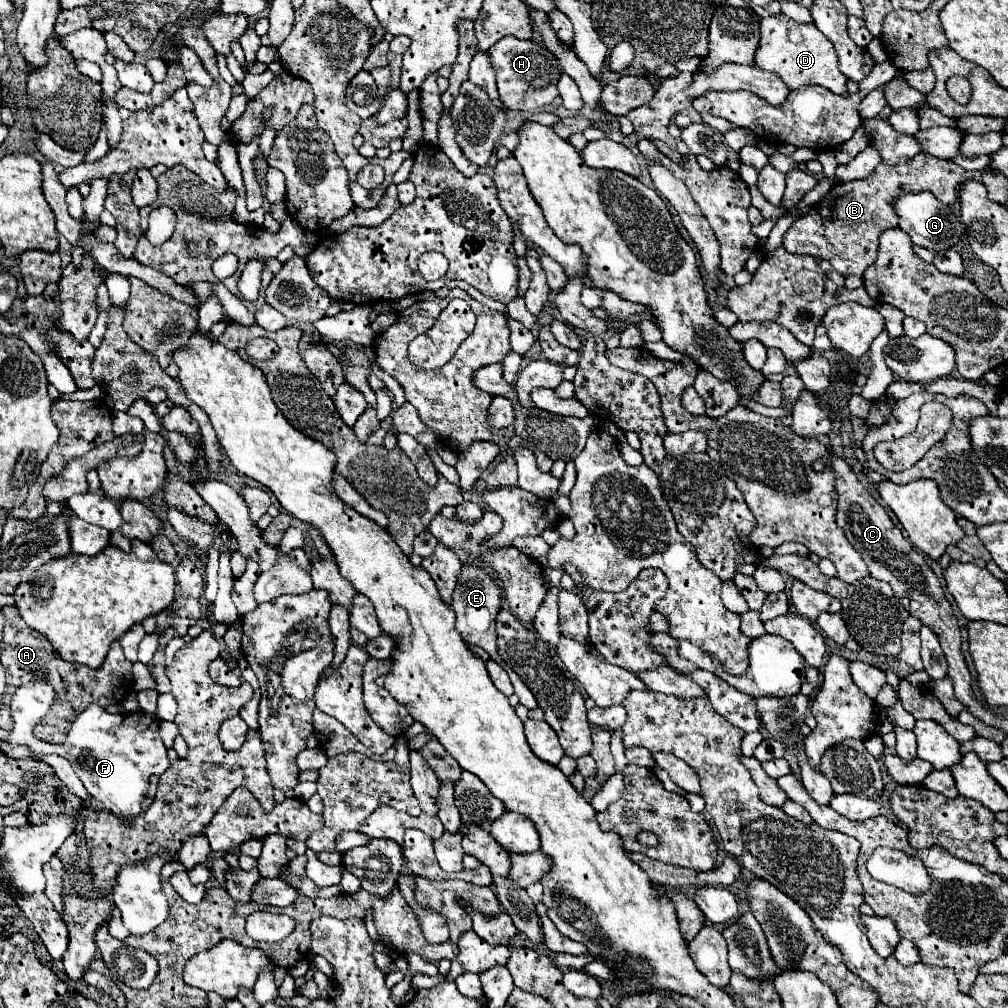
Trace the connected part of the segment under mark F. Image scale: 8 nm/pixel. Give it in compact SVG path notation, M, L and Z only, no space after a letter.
M170 693L158 697L158 709L154 715L146 715L140 711L112 715L100 705L90 705L72 723L72 729L62 745L34 741L32 745L28 745L28 749L40 755L56 753L68 759L88 793L106 811L114 813L120 819L134 819L142 813L140 803L148 793L150 775L162 775L170 767L166 747L158 735L160 721L156 719L156 715L170 715L170 721L173 722L176 711L176 699Z

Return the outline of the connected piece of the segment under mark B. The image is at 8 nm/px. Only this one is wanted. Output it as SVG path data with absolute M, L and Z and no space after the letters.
M926 153L916 155L914 159L896 167L880 163L866 179L838 183L834 189L830 189L830 193L814 207L812 213L792 223L784 235L784 247L790 253L806 253L826 259L840 275L862 277L862 273L876 261L880 233L898 225L898 215L894 213L894 199L898 195L910 191L930 191L942 203L952 205L964 179L966 171L960 165L934 159Z

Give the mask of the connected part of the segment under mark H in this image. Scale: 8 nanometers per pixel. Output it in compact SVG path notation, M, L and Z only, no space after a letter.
M504 37L498 43L494 43L486 53L490 55L490 65L494 67L494 73L496 73L500 101L504 103L506 109L514 109L514 111L528 109L530 111L536 107L544 107L558 97L556 83L560 77L560 65L548 49L538 47L534 41Z

